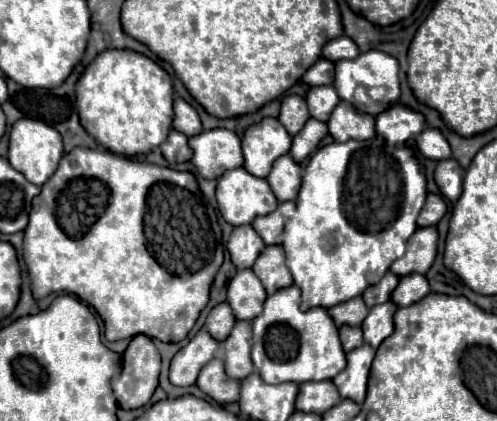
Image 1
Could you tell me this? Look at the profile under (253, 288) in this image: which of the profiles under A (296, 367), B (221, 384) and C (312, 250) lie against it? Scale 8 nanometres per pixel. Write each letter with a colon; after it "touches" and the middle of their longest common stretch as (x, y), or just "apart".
A: touches (262, 308)
B: apart
C: apart

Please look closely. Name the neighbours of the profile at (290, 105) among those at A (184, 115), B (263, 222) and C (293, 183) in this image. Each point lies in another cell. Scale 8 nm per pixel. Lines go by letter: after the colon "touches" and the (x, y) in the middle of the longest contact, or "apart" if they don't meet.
A: apart
B: apart
C: apart

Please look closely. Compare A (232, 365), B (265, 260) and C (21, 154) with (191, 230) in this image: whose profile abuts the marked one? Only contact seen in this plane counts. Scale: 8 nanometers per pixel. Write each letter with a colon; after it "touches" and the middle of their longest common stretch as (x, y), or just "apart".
A: apart
B: apart
C: touches (53, 173)

